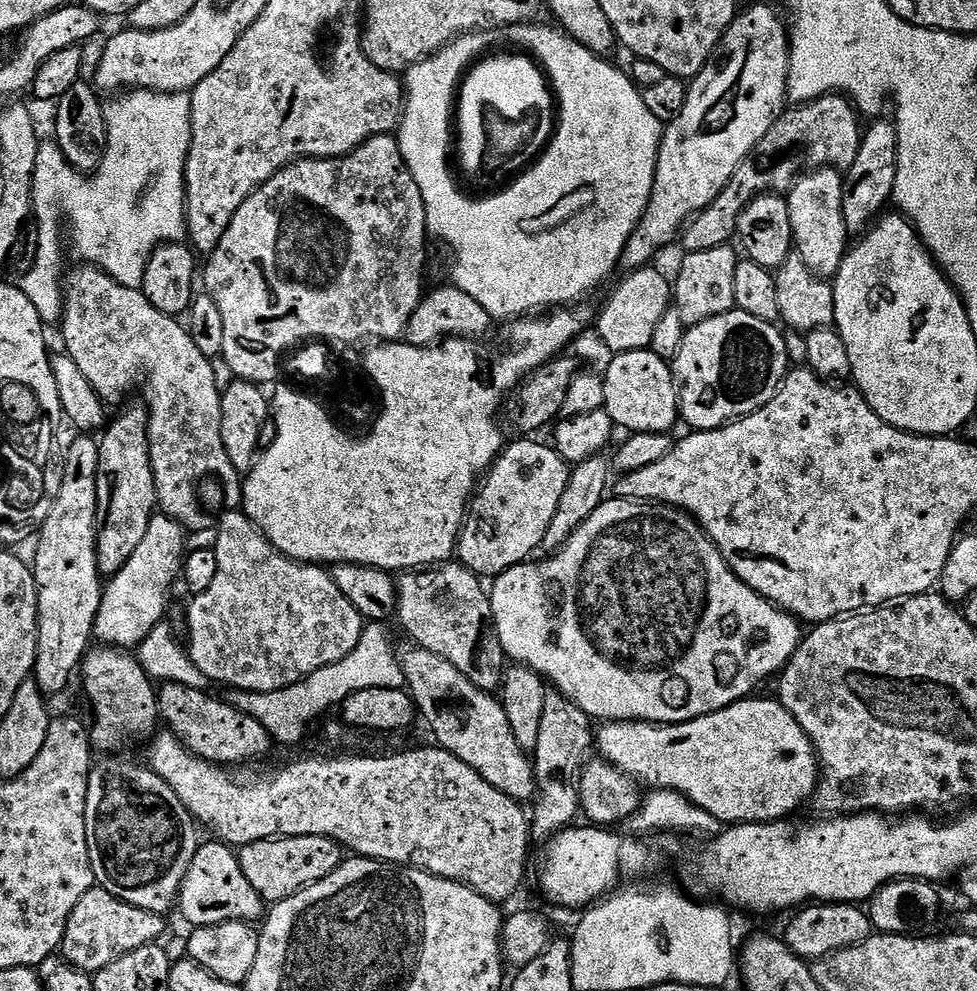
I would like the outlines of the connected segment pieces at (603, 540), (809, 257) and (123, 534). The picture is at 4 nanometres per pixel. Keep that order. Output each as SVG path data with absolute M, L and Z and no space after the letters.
M619 498L605 499L604 503L598 506L598 510L594 510L594 514L590 514L590 518L586 518L586 522L582 522L582 526L578 526L578 530L574 530L574 534L570 536L568 541L556 553L544 559L548 560L540 560L537 564L532 564L533 562L515 564L510 570L506 570L502 575L495 577L493 584L496 585L491 585L490 595L492 597L492 623L496 626L496 636L502 642L504 655L509 661L537 672L555 691L561 692L563 696L574 701L589 718L596 722L632 720L646 724L681 724L682 722L690 722L694 718L702 718L711 712L722 710L726 706L738 703L740 700L749 699L755 693L752 691L763 680L770 679L772 675L773 679L777 674L783 672L784 667L788 665L788 659L796 652L796 647L800 645L802 639L802 631L800 632L800 628L802 629L801 621L797 620L794 616L789 616L788 613L783 612L783 610L776 607L775 604L770 603L766 598L762 598L754 590L750 590L750 586L746 586L746 582L742 582L736 577L734 570L730 570L726 558L722 558L718 546L714 546L714 542L707 536L703 528L687 512L678 508L670 508L666 504L622 500Z
M835 168L809 170L786 194L790 210L790 230L795 255L806 262L816 276L834 278L850 247L850 234L846 230L846 218L842 218L844 177Z
M139 403L130 404L113 424L111 421L103 429L98 440L98 502L102 523L96 533L96 558L98 570L104 578L116 576L118 570L126 566L127 560L142 543L142 537L146 535L146 529L158 508L148 446L149 413Z

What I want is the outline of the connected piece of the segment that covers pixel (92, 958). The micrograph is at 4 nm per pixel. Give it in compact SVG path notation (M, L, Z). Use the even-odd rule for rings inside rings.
M94 886L89 892L82 894L82 902L78 902L78 906L74 906L74 914L70 914L62 945L63 959L83 972L101 972L106 966L110 966L110 962L122 958L128 952L157 943L164 932L164 920L163 915L130 906L114 898L114 894L104 888Z

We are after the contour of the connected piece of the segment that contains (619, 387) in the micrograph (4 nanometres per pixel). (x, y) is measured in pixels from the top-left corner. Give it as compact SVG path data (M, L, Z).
M651 348L618 352L611 357L608 369L603 369L604 409L610 414L617 429L625 428L625 433L667 432L680 420L680 405L676 403L676 383L672 377L672 365L658 358Z

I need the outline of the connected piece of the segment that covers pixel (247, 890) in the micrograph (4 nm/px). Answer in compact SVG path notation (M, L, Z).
M223 842L211 843L201 843L194 854L194 862L190 862L190 870L186 870L186 878L178 897L178 912L180 908L185 922L192 928L235 920L259 921L265 915L266 902L258 894L258 890L254 890L254 886L246 882L239 855Z

